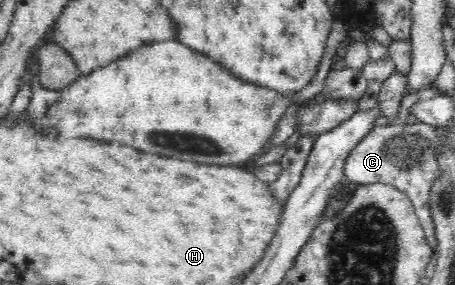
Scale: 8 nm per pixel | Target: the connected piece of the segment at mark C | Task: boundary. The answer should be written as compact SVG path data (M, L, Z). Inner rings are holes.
M429 123L373 125L354 144L343 163L345 178L355 184L389 184L407 193L433 248L436 244L434 244L435 239L433 239L428 190L433 179L438 175L437 165L433 158L435 147L436 138L434 138L433 127Z

